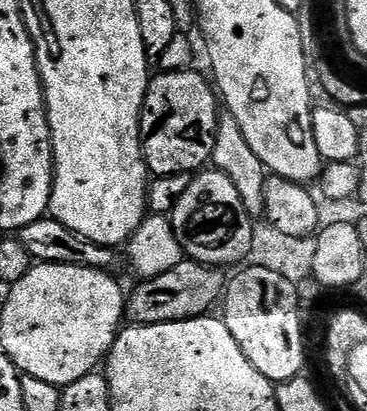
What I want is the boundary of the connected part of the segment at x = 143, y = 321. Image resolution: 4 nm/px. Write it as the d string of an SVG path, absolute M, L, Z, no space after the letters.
M185 260L179 262L170 272L162 276L143 279L126 298L126 318L137 326L166 324L178 320L190 320L207 315L212 305L221 301L226 289L225 271L220 268L203 266L200 262Z

